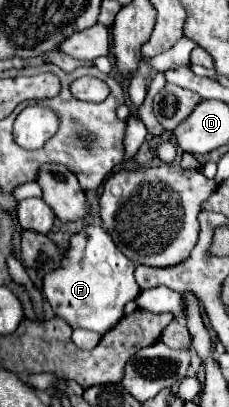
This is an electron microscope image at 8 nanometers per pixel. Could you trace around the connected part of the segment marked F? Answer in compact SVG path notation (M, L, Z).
M88 225L72 235L70 245L72 265L44 277L46 299L55 315L64 319L72 329L90 329L104 335L124 317L124 305L140 293L134 279L134 263L116 249L110 235L96 225Z

